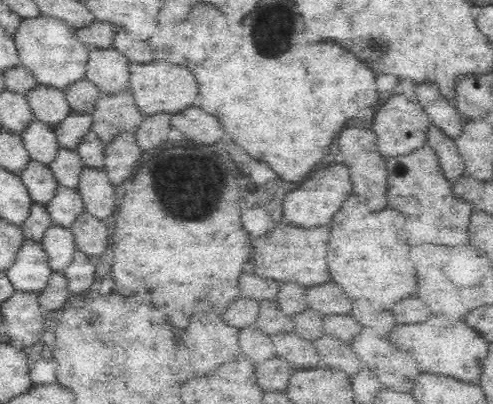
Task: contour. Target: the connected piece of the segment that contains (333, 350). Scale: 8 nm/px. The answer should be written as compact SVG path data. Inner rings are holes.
M323 334L311 343L317 349L316 353L320 361L329 365L329 368L337 367L347 375L355 375L361 369L361 361L357 359L349 343L343 343L340 339Z

